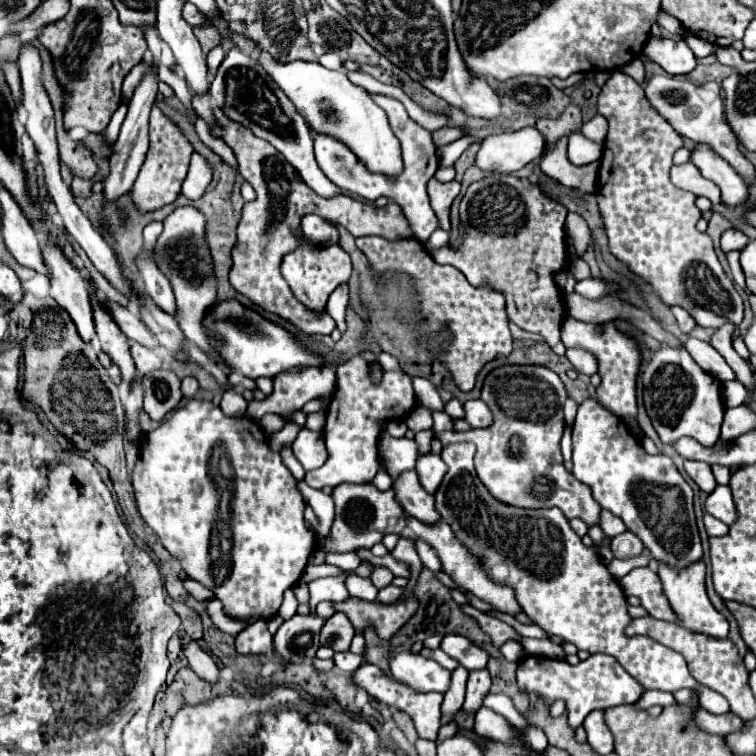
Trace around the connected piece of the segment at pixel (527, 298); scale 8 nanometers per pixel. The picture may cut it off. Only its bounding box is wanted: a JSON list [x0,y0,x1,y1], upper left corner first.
[432,174,570,356]

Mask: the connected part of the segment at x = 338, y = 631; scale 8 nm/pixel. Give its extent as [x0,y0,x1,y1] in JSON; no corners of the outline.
[320,614,356,652]

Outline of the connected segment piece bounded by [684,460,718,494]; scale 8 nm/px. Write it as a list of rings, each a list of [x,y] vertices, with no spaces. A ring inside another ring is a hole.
[[[686,460],[684,462],[684,468],[688,472],[688,476],[698,484],[698,488],[706,494],[710,494],[718,484],[714,480],[714,474],[710,470],[710,466],[706,466],[706,462],[692,462],[692,460]]]

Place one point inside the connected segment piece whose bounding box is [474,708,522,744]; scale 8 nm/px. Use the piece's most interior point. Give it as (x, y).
(488, 724)

